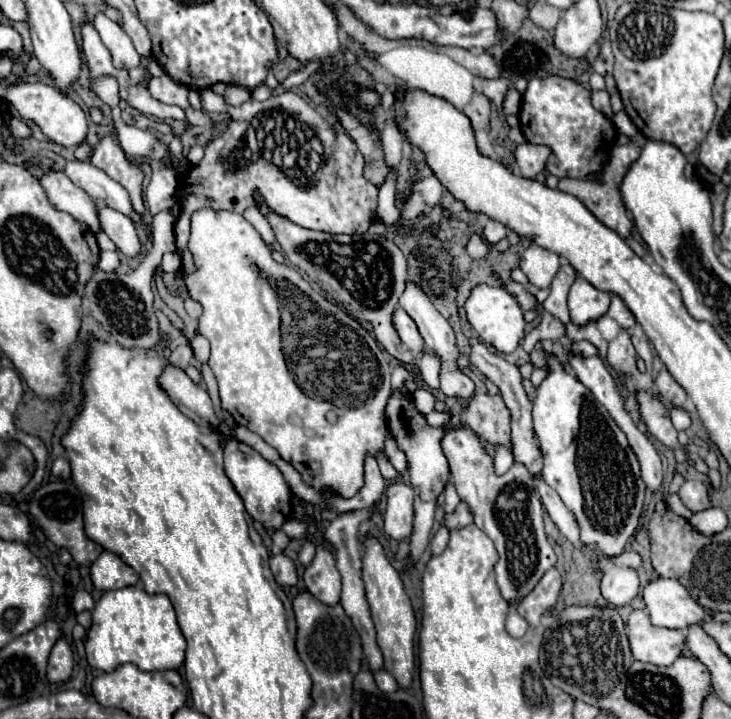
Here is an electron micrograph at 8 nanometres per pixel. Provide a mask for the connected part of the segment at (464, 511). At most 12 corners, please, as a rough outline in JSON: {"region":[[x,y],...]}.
{"region":[[465,502],[445,514],[445,526],[461,528],[473,522],[473,512]]}

